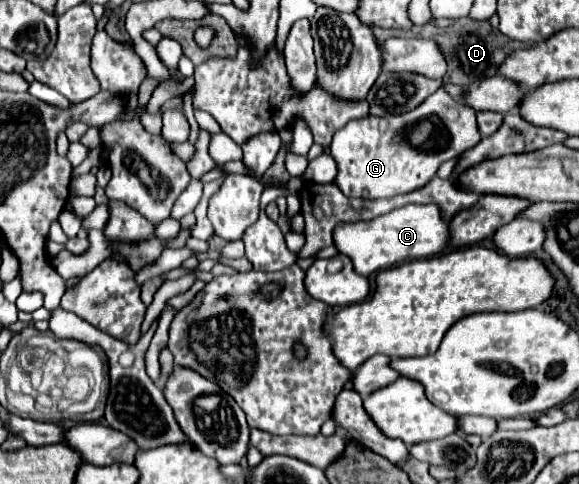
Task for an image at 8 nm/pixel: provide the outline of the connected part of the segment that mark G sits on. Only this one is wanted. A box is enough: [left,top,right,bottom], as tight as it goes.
[331,89,481,199]

